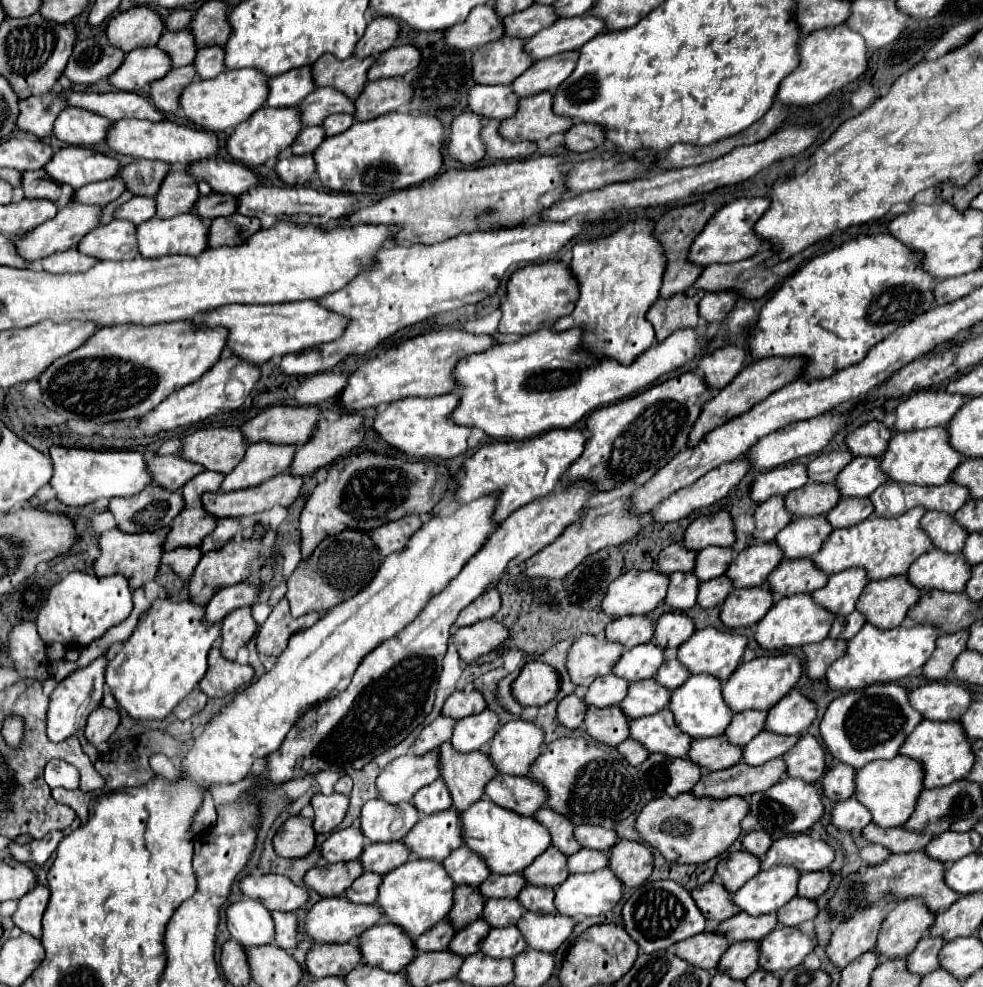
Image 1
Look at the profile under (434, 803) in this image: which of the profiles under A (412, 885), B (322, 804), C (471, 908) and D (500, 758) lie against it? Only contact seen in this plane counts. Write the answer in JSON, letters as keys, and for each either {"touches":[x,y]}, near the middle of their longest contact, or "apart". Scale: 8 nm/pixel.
{"A":"apart","B":"apart","C":"apart","D":"apart"}

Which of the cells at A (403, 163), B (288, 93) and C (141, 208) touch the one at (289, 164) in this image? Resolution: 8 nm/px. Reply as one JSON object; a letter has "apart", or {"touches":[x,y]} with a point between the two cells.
{"A":{"touches":[314,162]},"B":"apart","C":"apart"}

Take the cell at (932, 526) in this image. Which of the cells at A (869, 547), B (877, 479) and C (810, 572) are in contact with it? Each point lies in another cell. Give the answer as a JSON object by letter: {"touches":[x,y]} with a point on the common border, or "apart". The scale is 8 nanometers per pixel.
{"A":{"touches":[925,530]},"B":"apart","C":"apart"}

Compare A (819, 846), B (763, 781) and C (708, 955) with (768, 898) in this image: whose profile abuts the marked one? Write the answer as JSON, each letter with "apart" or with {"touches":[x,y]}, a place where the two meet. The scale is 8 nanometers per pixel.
{"A":{"touches":[785,865]},"B":"apart","C":"apart"}

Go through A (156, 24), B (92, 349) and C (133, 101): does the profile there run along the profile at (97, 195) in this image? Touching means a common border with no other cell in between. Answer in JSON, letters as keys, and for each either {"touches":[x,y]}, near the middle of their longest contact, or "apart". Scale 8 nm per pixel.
{"A":"apart","B":"apart","C":"apart"}

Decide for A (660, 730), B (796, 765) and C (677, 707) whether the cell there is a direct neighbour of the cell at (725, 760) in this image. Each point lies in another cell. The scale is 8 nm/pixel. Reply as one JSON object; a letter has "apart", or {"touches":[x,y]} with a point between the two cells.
{"A":{"touches":[689,748]},"B":"apart","C":{"touches":[709,736]}}

